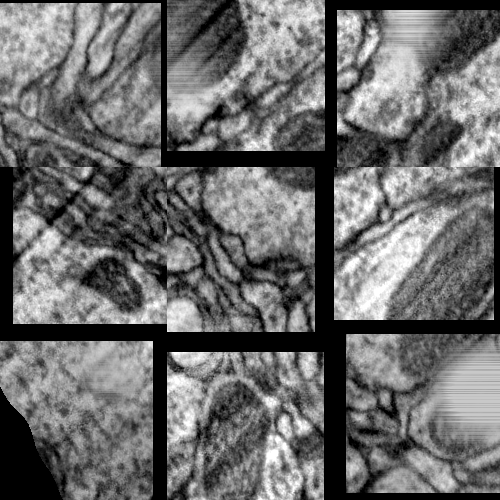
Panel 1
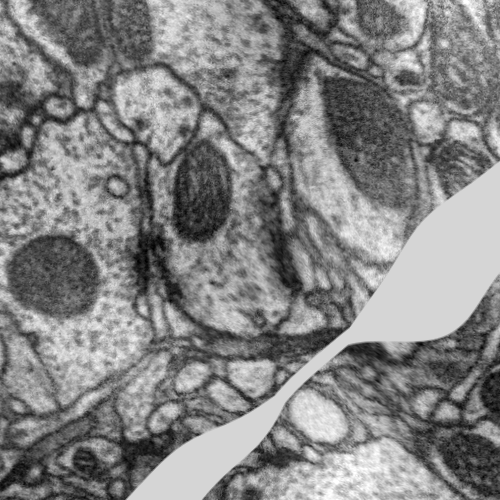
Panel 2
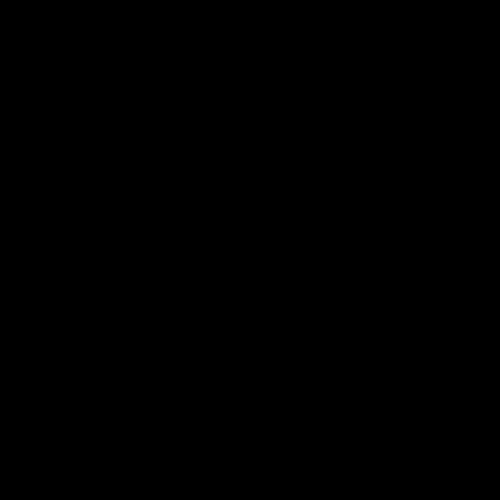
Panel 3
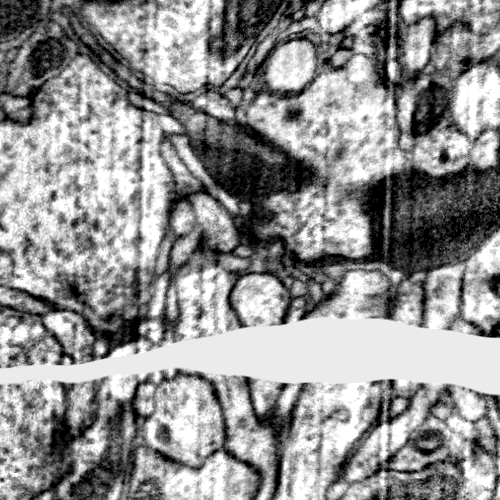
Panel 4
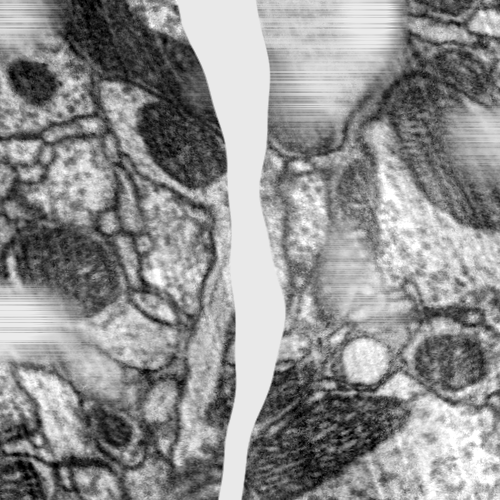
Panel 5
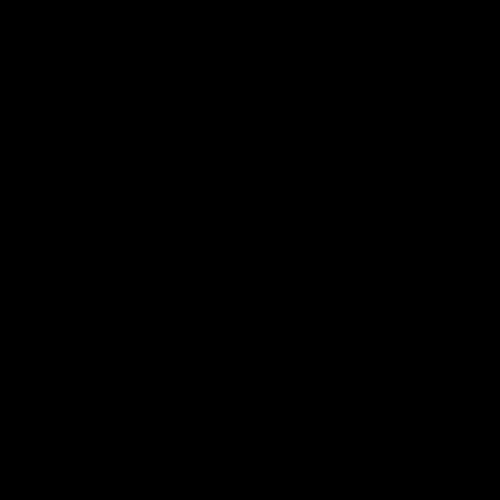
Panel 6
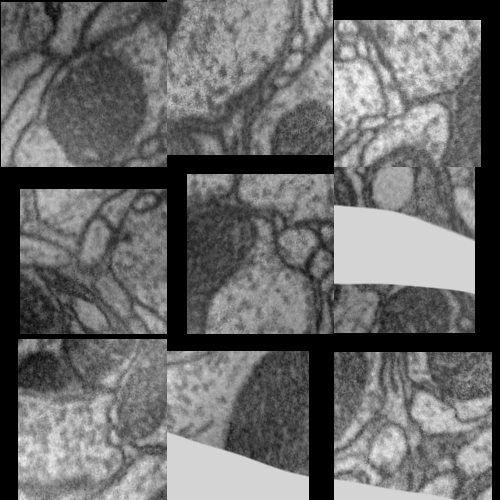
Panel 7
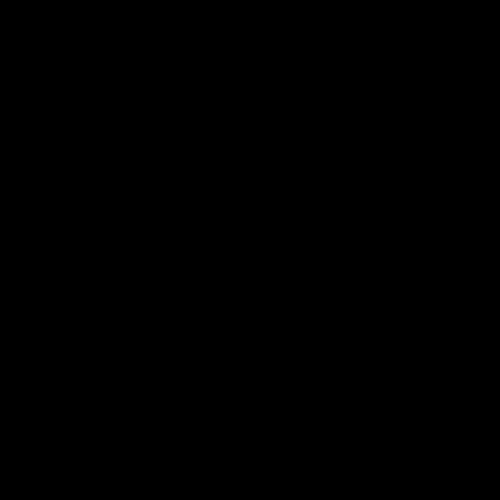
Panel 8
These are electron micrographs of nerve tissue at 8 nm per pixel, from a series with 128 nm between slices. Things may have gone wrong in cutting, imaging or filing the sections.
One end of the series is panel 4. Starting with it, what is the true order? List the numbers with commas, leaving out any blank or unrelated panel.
4, 2, 1, 7, 5

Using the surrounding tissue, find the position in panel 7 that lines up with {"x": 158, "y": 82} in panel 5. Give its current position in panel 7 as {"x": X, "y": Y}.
{"x": 454, "y": 151}

